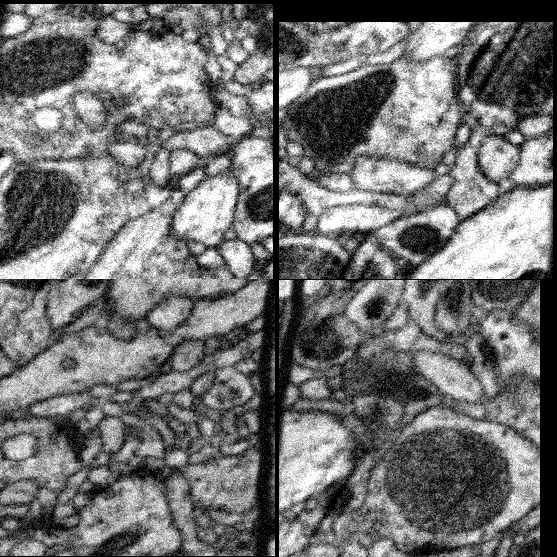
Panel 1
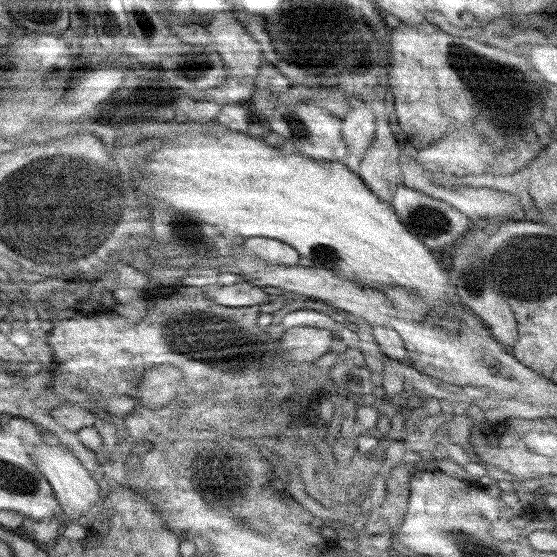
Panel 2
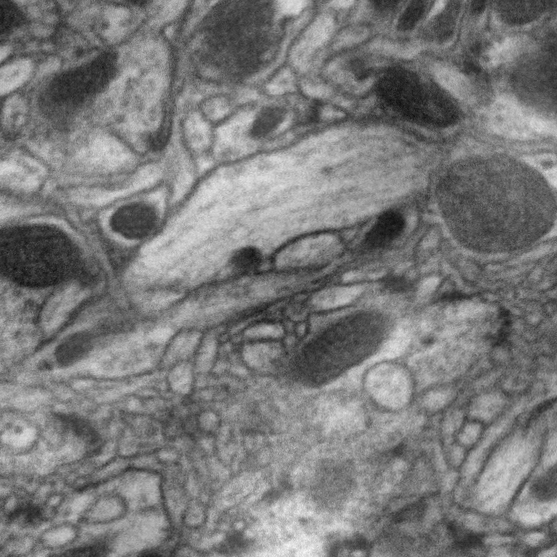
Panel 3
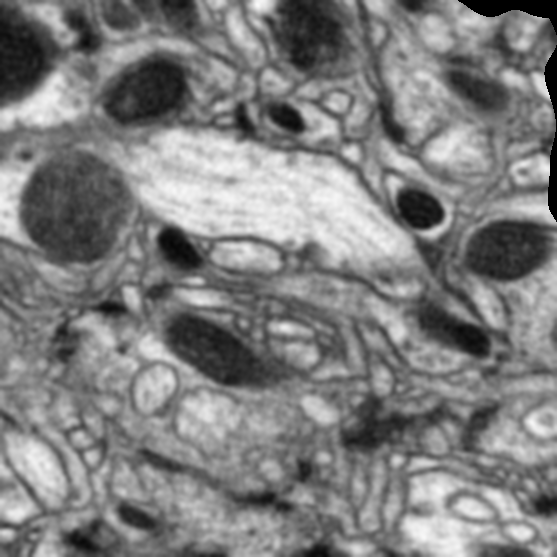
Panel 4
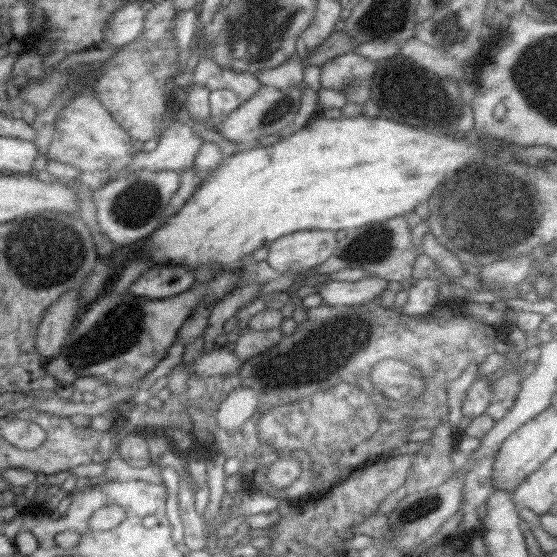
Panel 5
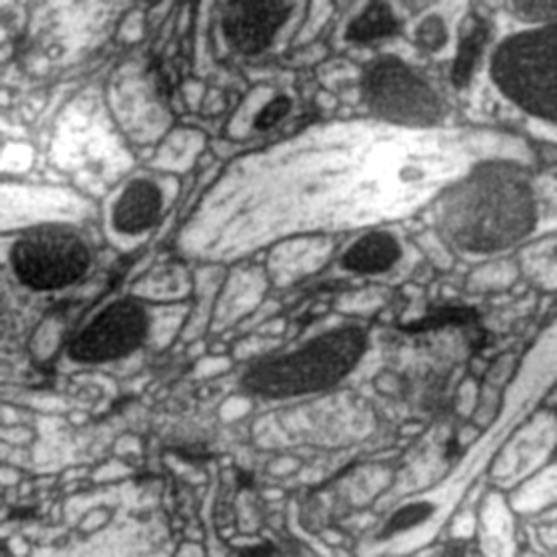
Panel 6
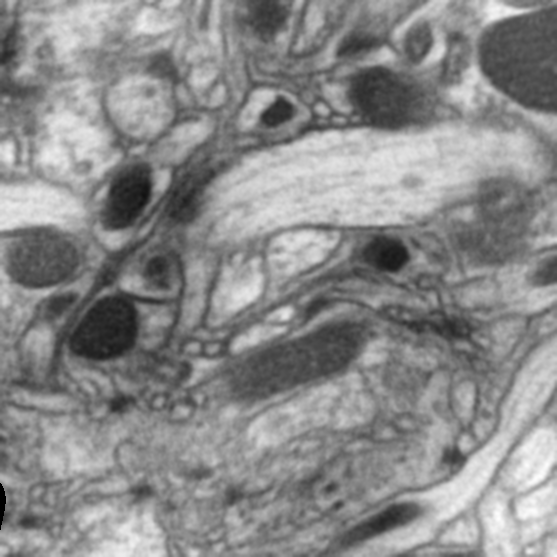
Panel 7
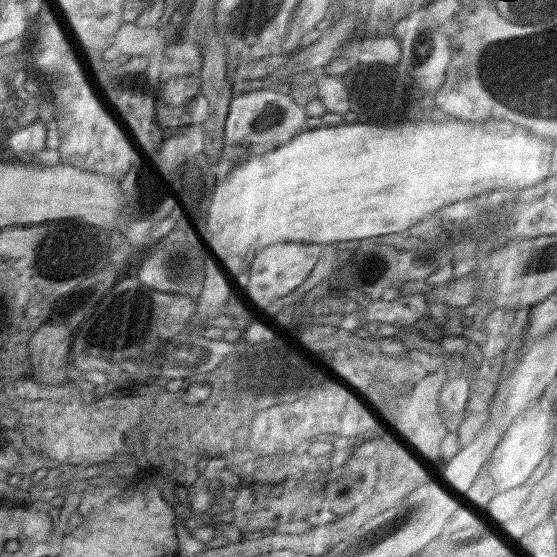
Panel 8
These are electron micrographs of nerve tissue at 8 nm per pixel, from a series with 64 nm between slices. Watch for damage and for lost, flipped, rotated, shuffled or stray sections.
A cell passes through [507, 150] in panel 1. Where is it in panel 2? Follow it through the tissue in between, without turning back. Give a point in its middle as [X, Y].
[357, 129]

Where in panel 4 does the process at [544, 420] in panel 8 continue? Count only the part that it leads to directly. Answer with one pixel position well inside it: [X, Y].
[30, 457]

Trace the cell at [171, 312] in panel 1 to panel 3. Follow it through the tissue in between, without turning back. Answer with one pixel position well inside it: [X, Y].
[150, 302]

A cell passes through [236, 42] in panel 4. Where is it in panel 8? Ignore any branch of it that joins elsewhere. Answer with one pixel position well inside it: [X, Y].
[314, 6]

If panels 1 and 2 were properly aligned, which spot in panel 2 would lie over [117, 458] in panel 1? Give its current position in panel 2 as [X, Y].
[455, 454]

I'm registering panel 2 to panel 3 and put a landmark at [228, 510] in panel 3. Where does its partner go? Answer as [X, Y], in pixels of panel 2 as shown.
[339, 517]

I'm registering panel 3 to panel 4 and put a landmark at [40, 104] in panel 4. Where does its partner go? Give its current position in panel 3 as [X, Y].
[521, 122]

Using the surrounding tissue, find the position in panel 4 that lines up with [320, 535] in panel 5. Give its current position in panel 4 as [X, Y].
[240, 536]

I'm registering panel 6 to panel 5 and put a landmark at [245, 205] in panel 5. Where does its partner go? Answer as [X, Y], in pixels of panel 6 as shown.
[243, 210]

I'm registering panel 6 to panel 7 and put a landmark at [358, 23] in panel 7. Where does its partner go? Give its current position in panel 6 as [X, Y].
[372, 7]

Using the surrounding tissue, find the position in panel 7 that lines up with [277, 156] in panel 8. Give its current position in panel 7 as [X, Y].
[289, 148]

